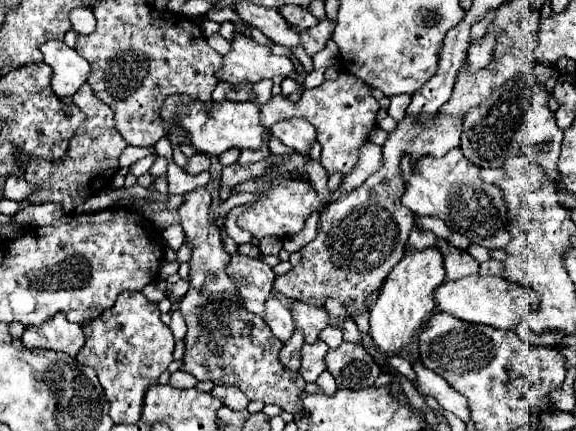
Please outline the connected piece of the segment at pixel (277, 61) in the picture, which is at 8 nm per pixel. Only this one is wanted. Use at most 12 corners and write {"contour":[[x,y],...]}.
{"contour":[[239,32],[217,80],[289,76],[293,62]]}

